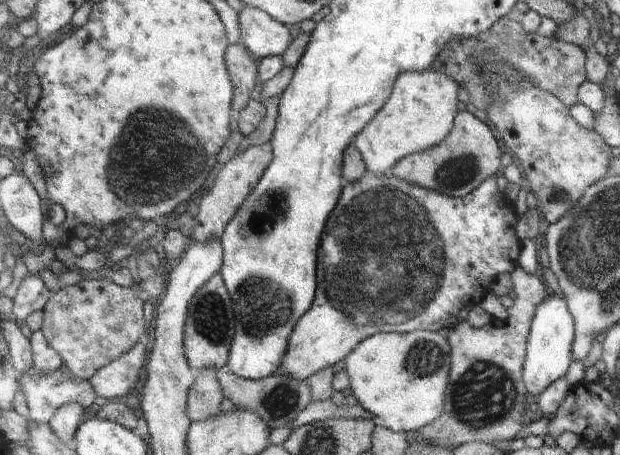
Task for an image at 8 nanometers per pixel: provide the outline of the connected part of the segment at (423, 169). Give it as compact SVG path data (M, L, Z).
M461 109L456 112L454 127L443 143L406 156L390 173L436 193L464 197L480 187L484 180L501 176L504 170L504 144L500 144L500 136L492 132L492 124L485 124L476 112Z

